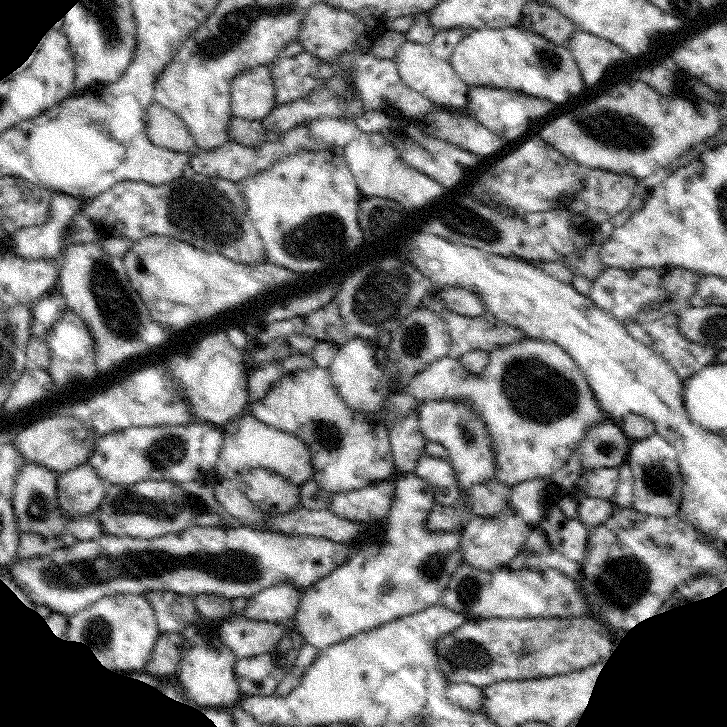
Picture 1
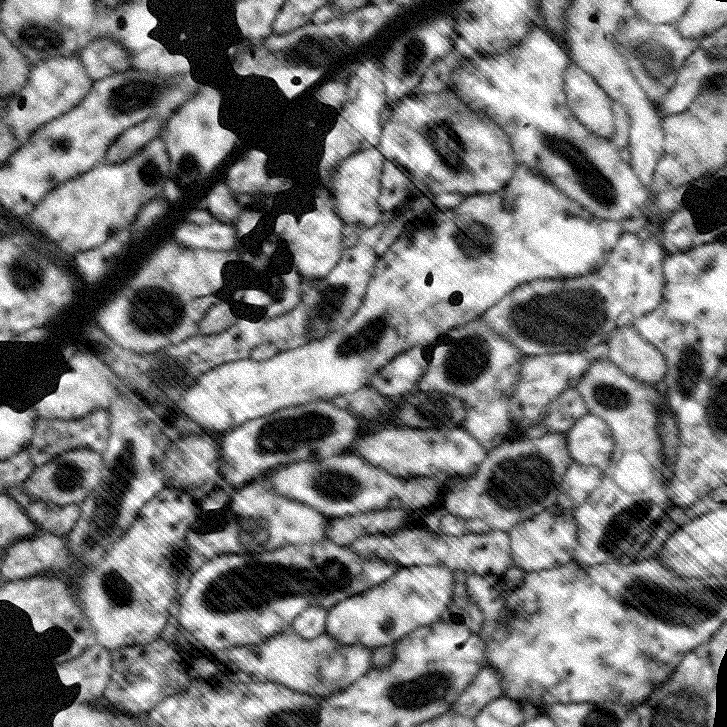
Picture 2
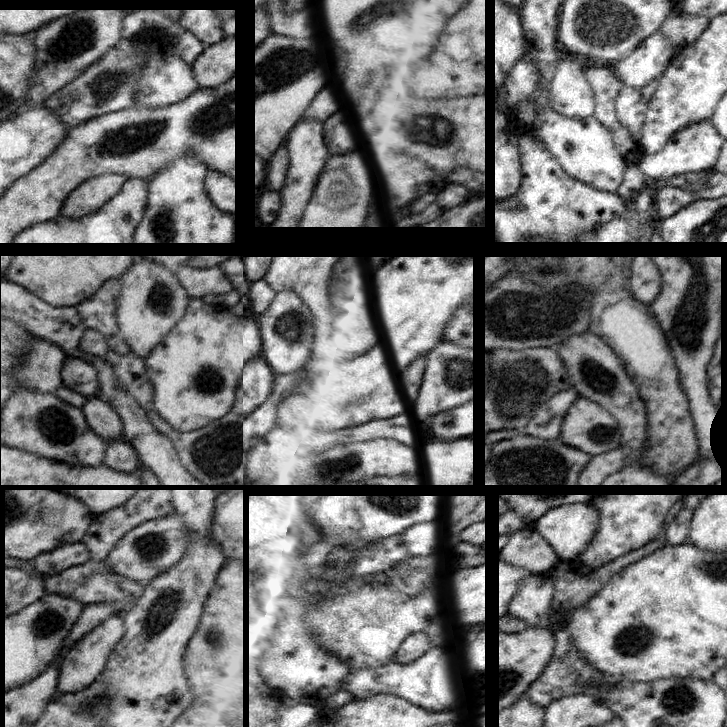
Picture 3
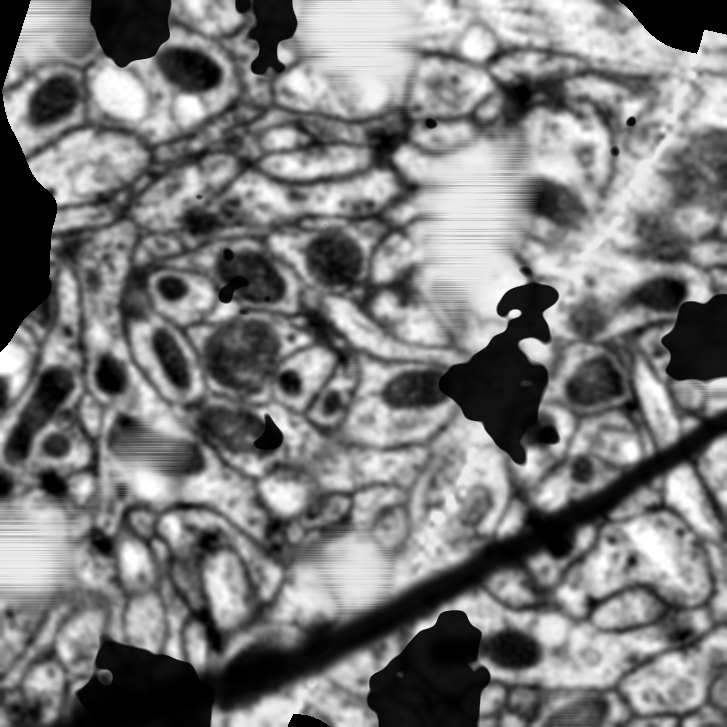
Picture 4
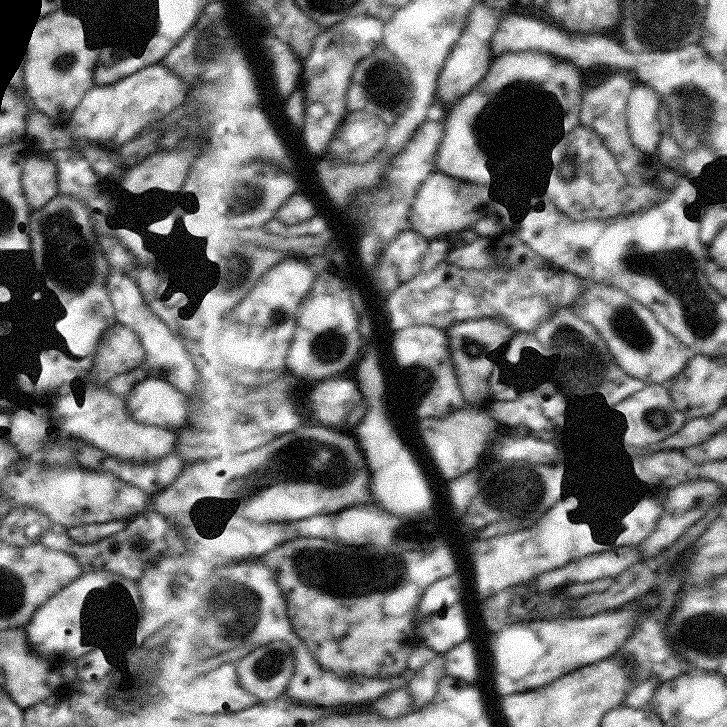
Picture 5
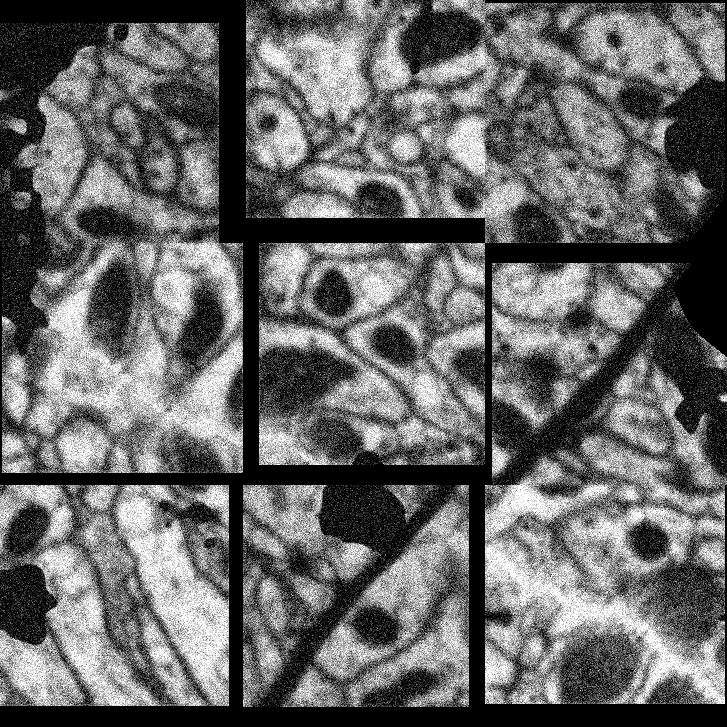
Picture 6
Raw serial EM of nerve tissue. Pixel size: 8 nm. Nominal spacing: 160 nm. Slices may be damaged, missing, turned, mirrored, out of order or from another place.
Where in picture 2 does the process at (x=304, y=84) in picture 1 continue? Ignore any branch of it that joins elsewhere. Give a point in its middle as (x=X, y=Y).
(x=581, y=480)

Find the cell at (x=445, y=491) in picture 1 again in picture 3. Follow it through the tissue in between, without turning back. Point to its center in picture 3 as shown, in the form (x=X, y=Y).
(x=199, y=282)

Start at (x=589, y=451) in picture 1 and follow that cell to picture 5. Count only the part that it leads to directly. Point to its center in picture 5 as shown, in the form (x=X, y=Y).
(x=154, y=402)

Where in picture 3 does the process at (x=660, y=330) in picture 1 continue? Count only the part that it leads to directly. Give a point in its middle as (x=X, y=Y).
(x=154, y=500)

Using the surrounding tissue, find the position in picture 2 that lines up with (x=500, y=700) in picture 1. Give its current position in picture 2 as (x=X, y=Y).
(x=57, y=86)

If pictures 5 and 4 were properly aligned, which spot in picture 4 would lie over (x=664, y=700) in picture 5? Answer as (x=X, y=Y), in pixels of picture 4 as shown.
(x=225, y=9)

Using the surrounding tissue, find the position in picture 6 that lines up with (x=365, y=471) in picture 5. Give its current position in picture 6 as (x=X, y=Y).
(x=206, y=351)

